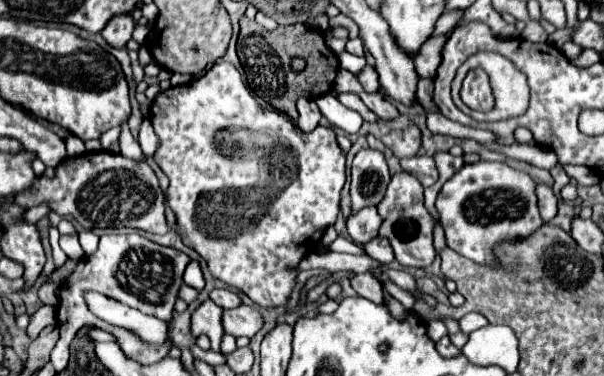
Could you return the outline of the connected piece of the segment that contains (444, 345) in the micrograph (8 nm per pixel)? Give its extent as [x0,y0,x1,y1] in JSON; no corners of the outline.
[436,335,460,357]

